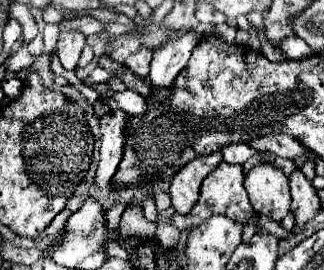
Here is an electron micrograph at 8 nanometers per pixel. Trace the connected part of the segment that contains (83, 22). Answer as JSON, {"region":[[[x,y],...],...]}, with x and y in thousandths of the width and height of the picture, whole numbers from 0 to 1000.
{"region":[[[238,63],[238,70],[188,85],[188,107],[213,107],[213,100],[219,107],[244,107],[262,130],[293,130],[293,122],[312,122],[324,107],[324,85],[299,78],[293,63]]]}

